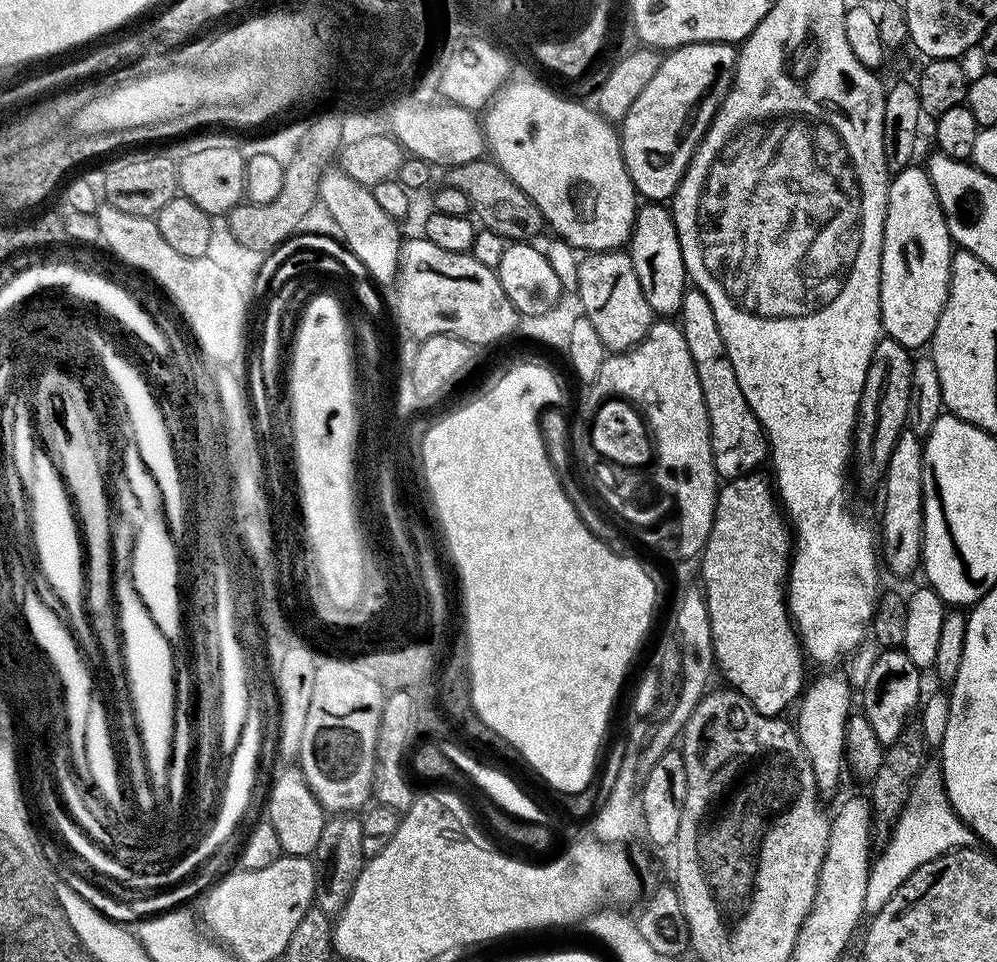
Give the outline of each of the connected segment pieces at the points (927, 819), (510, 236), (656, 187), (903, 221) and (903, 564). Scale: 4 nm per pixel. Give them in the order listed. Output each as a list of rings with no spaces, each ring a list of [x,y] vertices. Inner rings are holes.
[[[928,766],[916,779],[916,786],[912,789],[912,797],[906,802],[898,822],[894,826],[891,838],[883,845],[884,856],[877,855],[868,872],[866,886],[865,913],[874,914],[894,898],[894,890],[918,870],[918,866],[926,866],[934,858],[954,852],[957,848],[977,847],[978,837],[970,825],[965,824],[963,818],[953,810],[948,796],[944,793],[944,782],[939,767]]]
[[[481,158],[465,164],[454,164],[447,172],[447,187],[462,190],[462,194],[466,194],[472,207],[471,215],[483,227],[494,230],[494,234],[504,237],[505,241],[535,241],[540,228],[545,227],[544,215],[538,210],[538,206],[534,206],[532,199],[502,171],[495,160]]]
[[[721,43],[684,44],[680,48],[671,49],[661,59],[658,74],[654,74],[654,78],[650,78],[642,94],[634,98],[634,106],[630,106],[630,110],[624,115],[618,128],[618,135],[626,170],[637,193],[645,201],[668,202],[678,190],[688,169],[688,163],[692,161],[692,155],[702,142],[726,94],[732,89],[732,75],[736,73],[737,55],[737,49],[733,45]]]
[[[909,166],[895,173],[888,186],[888,205],[882,238],[880,263],[880,323],[887,339],[898,342],[909,350],[917,350],[931,341],[938,326],[938,318],[946,306],[948,283],[952,277],[952,236],[942,214],[942,206],[934,194],[927,171],[923,167]]]
[[[907,430],[901,432],[884,471],[884,513],[880,516],[882,560],[896,576],[908,576],[921,567],[920,551],[924,545],[924,441]]]

